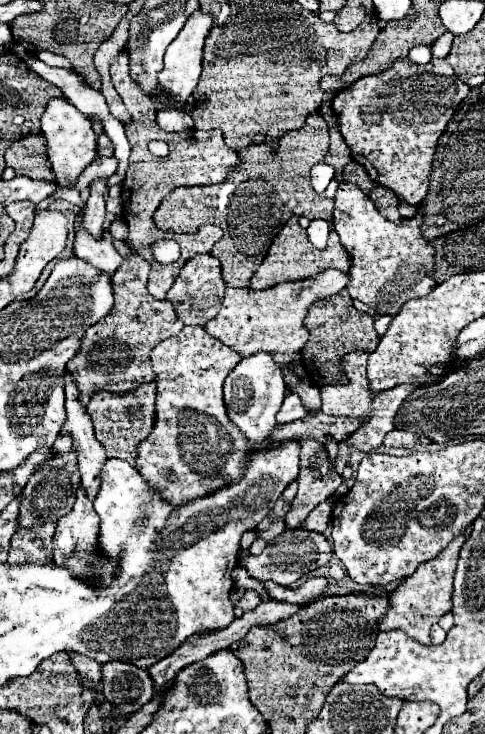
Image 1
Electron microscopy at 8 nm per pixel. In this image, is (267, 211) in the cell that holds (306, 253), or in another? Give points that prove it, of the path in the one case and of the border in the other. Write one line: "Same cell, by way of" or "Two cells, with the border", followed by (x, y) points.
Two cells, with the border (251, 287), (252, 276), (256, 273), (258, 266), (264, 261), (266, 252), (270, 249), (274, 238), (288, 223), (290, 218), (299, 217)

